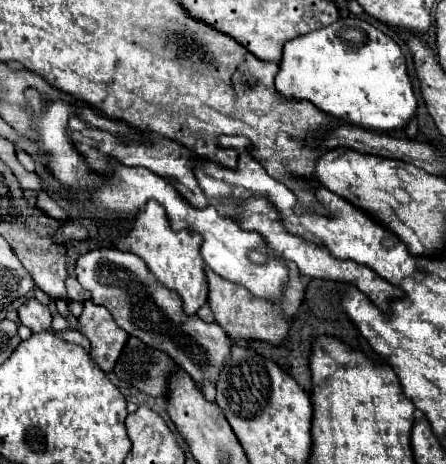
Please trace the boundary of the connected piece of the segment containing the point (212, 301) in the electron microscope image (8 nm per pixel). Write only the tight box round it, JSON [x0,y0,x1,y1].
[206,260,304,344]

